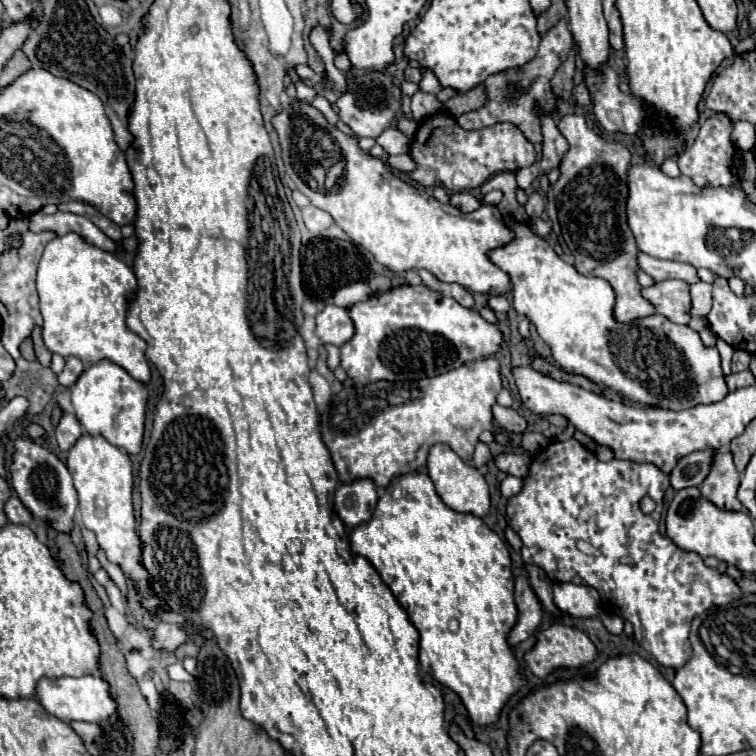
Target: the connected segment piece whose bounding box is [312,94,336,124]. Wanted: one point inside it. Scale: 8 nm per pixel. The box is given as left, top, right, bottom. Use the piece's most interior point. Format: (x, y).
(320, 102)

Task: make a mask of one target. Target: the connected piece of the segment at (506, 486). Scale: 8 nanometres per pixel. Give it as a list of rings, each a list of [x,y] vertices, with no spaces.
[[[506,476],[506,478],[502,480],[502,484],[500,484],[500,492],[502,492],[502,496],[506,496],[506,498],[518,494],[520,488],[522,488],[522,478],[518,478],[518,476]]]

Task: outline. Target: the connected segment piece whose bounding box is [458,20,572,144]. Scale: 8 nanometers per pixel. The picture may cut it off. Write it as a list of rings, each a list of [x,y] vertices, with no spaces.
[[[566,20],[558,22],[554,28],[548,30],[548,34],[542,38],[540,42],[540,50],[534,56],[534,60],[530,60],[526,66],[518,68],[518,70],[506,70],[506,72],[498,72],[486,78],[486,90],[488,90],[488,104],[476,112],[468,112],[462,114],[458,118],[458,124],[464,130],[480,130],[486,126],[494,126],[500,122],[512,122],[514,126],[518,126],[522,130],[522,134],[532,142],[538,144],[542,142],[542,134],[540,134],[540,122],[538,116],[534,112],[534,104],[538,102],[546,112],[554,110],[554,94],[550,88],[550,78],[554,76],[556,68],[560,66],[560,62],[568,56],[568,50],[572,46],[572,34],[568,30]]]

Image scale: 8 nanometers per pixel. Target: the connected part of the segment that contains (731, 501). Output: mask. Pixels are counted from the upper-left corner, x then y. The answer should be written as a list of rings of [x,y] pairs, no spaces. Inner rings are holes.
[[[716,450],[716,456],[712,460],[712,472],[698,486],[702,496],[722,510],[740,512],[744,506],[736,498],[738,484],[740,484],[740,474],[734,466],[732,454],[730,452],[724,454],[724,452]]]

